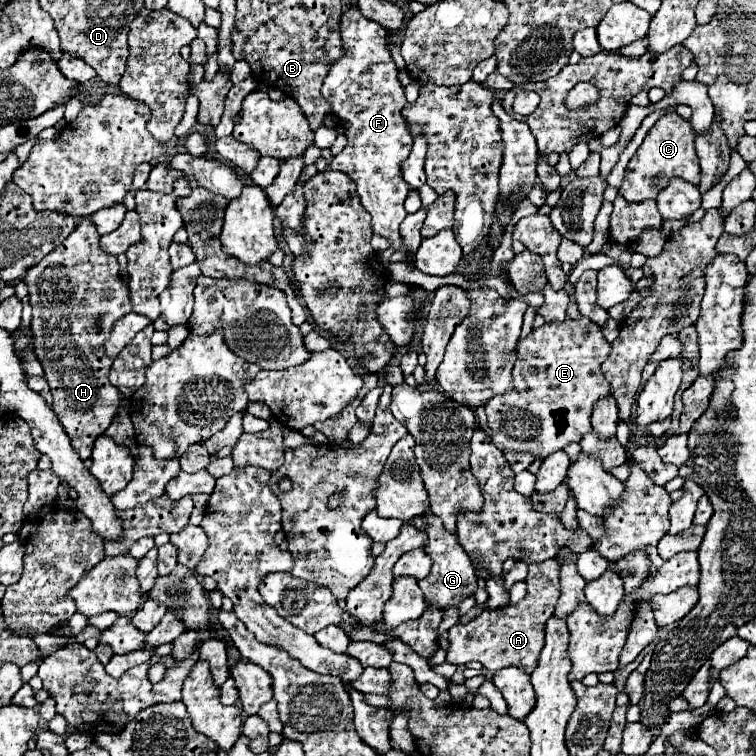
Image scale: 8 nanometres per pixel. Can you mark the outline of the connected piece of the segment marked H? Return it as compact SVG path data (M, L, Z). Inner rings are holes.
M89 216L83 218L61 246L25 274L33 306L33 350L51 386L53 412L71 436L81 460L91 456L95 438L111 426L117 414L121 392L109 384L113 360L103 352L103 344L115 322L133 310L129 290L119 276L117 258L101 250L95 226L89 220ZM101 320L103 330L97 330Z

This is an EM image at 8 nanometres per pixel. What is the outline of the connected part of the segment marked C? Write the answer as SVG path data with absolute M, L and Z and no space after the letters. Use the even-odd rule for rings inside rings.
M667 112L657 120L657 124L649 130L647 138L631 158L625 178L621 182L619 194L631 202L643 202L647 198L655 198L669 178L679 176L691 184L699 184L699 160L695 154L695 132L687 120L683 120L677 112ZM661 178L661 180L655 180Z

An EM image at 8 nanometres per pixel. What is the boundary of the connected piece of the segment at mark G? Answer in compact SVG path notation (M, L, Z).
M427 510L423 516L417 516L417 518L409 520L409 524L425 528L425 532L427 532L427 544L423 546L423 550L433 560L433 568L431 568L429 576L425 576L423 580L419 580L419 588L425 594L425 602L429 606L449 608L449 606L459 606L465 598L473 596L475 590L477 590L475 568L473 568L469 556L467 556L467 552L463 552L463 546L457 542L457 536L453 532L447 532L443 528L443 522L431 510Z

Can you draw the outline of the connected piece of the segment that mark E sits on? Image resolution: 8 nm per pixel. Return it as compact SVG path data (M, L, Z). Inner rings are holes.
M585 316L577 320L565 318L559 324L543 324L533 330L525 340L517 344L517 360L513 368L513 390L493 396L485 404L489 418L489 428L493 430L493 442L499 450L523 450L537 458L547 458L549 454L563 450L571 442L581 442L581 438L591 432L591 412L599 398L609 394L609 384L601 372L601 362L609 356L611 344L605 340L599 326L591 324Z

